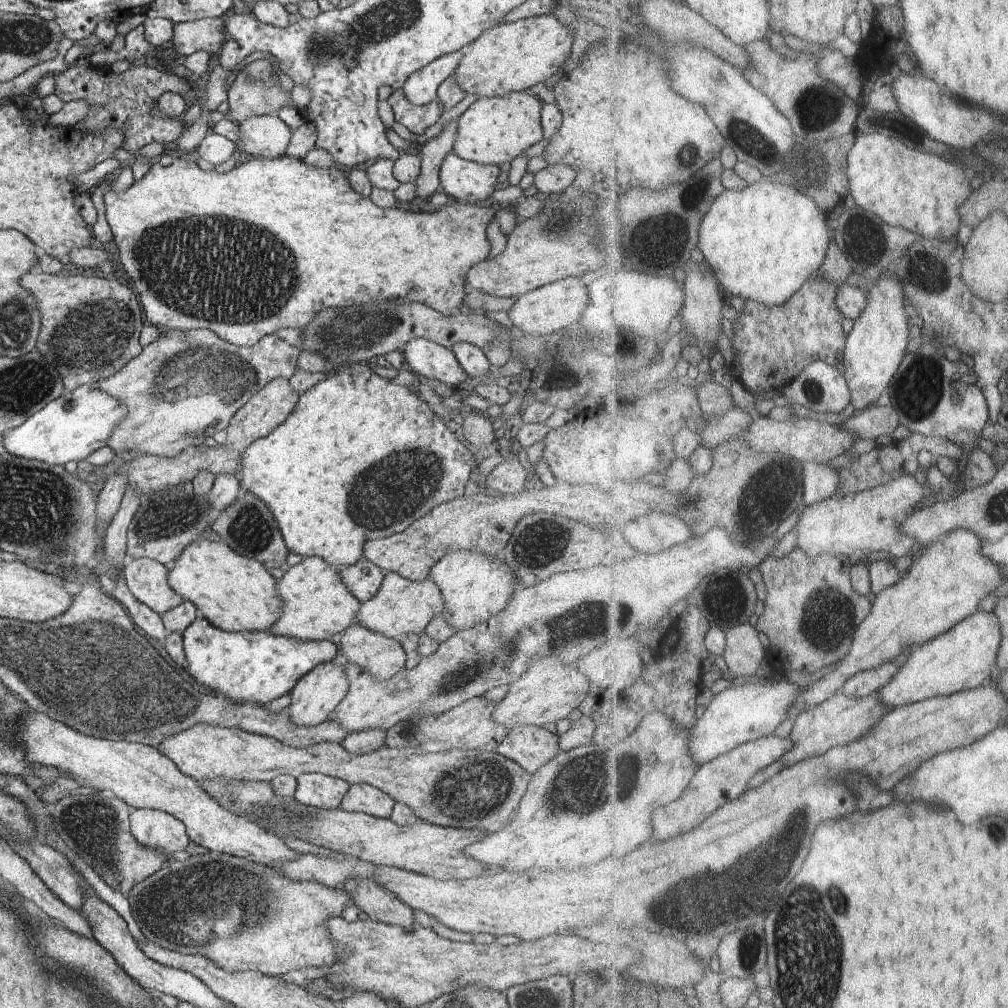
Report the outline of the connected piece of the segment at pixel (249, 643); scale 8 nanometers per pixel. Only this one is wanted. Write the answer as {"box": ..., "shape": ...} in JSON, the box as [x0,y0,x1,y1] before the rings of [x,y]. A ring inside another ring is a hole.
{"box":[181,615,336,705],"shape":[[[200,615],[181,630],[181,635],[188,664],[186,675],[234,702],[268,705],[289,693],[318,664],[336,657],[336,645],[332,641],[298,640],[268,631],[231,633],[216,628]]]}

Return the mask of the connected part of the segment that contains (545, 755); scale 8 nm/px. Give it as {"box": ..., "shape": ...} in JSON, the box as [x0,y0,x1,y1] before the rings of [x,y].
{"box":[496,725,559,774],"shape":[[[536,725],[513,727],[496,748],[496,753],[514,761],[530,774],[548,764],[558,751],[559,737]]]}

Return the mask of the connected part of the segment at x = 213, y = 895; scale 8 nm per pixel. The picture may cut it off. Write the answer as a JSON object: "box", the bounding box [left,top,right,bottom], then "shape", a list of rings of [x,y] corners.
{"box":[127,851,354,977],"shape":[[[214,851],[206,855],[172,858],[170,861],[166,862],[158,872],[154,872],[152,876],[148,876],[146,880],[133,886],[127,897],[136,924],[138,924],[138,928],[140,928],[146,939],[160,944],[167,949],[177,950],[181,953],[207,956],[210,960],[214,960],[220,968],[224,968],[228,972],[254,971],[264,973],[271,977],[279,977],[282,976],[282,974],[288,974],[288,972],[323,971],[340,963],[345,958],[348,958],[349,952],[346,951],[347,949],[335,944],[334,940],[331,938],[328,922],[334,917],[342,917],[343,911],[354,904],[350,892],[347,892],[342,886],[330,888],[330,886],[320,884],[320,882],[316,882],[316,880],[294,880],[294,878],[288,878],[288,876],[282,876],[274,867],[256,863],[253,860],[250,861],[227,854],[215,853]]]}

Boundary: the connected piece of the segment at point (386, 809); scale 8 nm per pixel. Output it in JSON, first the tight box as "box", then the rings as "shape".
{"box":[341,784,395,818],"shape":[[[353,784],[346,792],[341,803],[342,809],[348,812],[362,812],[380,818],[389,818],[395,800],[370,784]]]}

